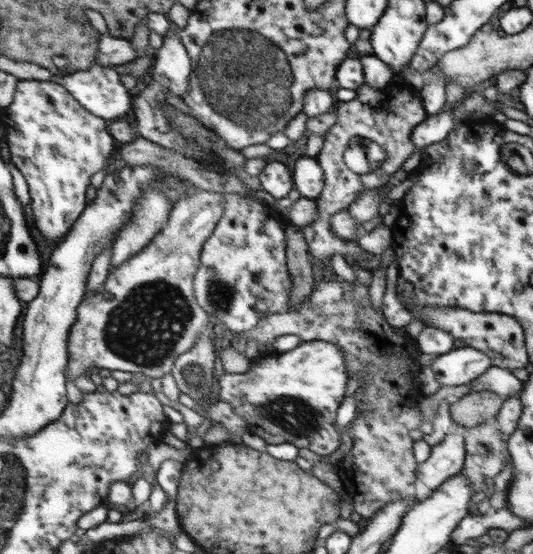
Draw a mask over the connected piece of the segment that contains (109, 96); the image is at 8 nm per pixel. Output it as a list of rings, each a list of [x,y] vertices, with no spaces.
[[[97,62],[88,70],[75,71],[75,73],[59,77],[55,74],[51,82],[63,85],[71,95],[76,96],[86,108],[89,108],[89,111],[111,121],[122,119],[121,117],[125,117],[133,111],[131,105],[133,105],[133,98],[136,95],[127,89],[121,75],[114,66],[106,66]]]

